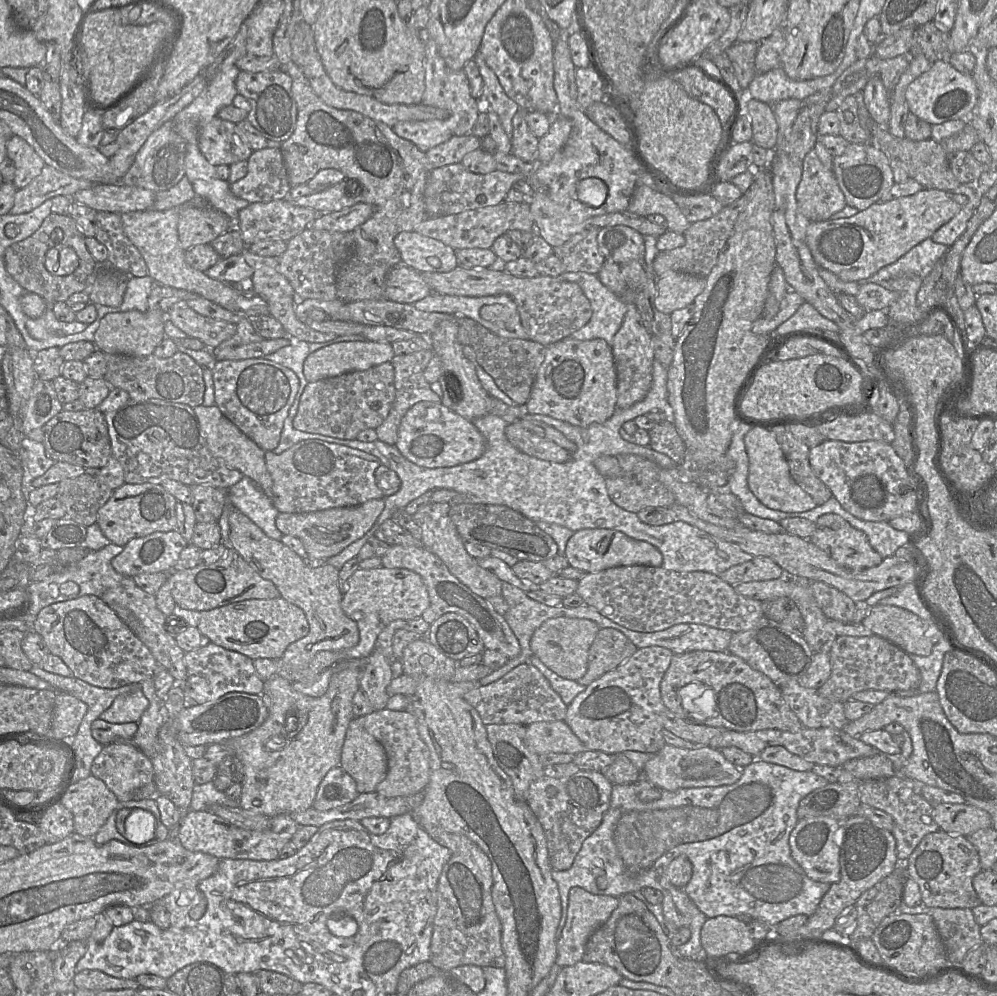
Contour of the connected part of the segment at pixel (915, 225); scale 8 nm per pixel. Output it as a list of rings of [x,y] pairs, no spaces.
[[[960,185],[954,190],[923,189],[916,194],[887,202],[876,202],[857,214],[836,220],[811,221],[806,230],[806,244],[818,267],[829,270],[842,281],[853,282],[869,278],[881,268],[894,263],[911,248],[951,220],[962,208],[976,208],[980,192],[972,185]]]

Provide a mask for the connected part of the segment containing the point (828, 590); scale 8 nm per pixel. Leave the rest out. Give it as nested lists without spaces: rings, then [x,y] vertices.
[[[811,581],[815,601],[828,619],[852,623],[855,602],[838,589],[821,581]]]

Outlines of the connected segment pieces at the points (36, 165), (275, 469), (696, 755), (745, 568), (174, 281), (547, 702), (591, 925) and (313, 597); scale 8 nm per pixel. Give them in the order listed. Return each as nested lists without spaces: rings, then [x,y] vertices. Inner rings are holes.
[[[12,135],[6,143],[7,158],[15,165],[15,177],[12,183],[17,189],[26,187],[40,175],[45,162],[24,139]]]
[[[310,439],[293,445],[282,454],[265,451],[265,460],[273,481],[272,503],[279,512],[315,512],[357,506],[385,497],[374,476],[380,461],[376,456],[358,449]]]
[[[665,744],[645,763],[642,770],[642,778],[662,791],[730,785],[737,782],[741,775],[742,770],[740,768],[729,762],[720,750],[709,746],[686,749]]]
[[[766,556],[753,557],[751,560],[734,565],[722,572],[719,577],[731,585],[744,582],[764,581],[787,576],[783,569]]]
[[[181,206],[164,211],[153,209],[121,214],[123,230],[144,258],[148,275],[155,283],[186,290],[200,295],[221,307],[246,317],[269,315],[267,304],[255,294],[244,294],[232,284],[210,278],[205,272],[192,268],[185,260],[185,251],[180,246],[178,221]]]
[[[528,663],[517,666],[493,683],[477,685],[465,693],[464,699],[477,710],[484,725],[562,721],[567,713],[567,705],[560,695],[545,676]]]
[[[581,887],[569,890],[568,908],[565,925],[557,939],[557,957],[555,964],[560,967],[572,966],[583,959],[586,943],[591,934],[604,924],[619,904],[618,897],[595,895]]]
[[[230,507],[228,545],[234,548],[240,556],[264,579],[270,580],[285,600],[301,608],[309,624],[308,634],[291,643],[280,658],[288,667],[305,668],[314,656],[325,650],[344,650],[352,648],[359,642],[359,630],[355,621],[349,618],[341,608],[342,592],[339,587],[339,569],[324,563],[319,567],[309,567],[293,550],[282,541],[268,537],[249,517],[236,508]]]

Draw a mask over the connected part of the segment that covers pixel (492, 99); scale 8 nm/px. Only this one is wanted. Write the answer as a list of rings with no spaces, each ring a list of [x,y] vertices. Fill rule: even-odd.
[[[479,52],[474,56],[474,60],[479,68],[484,81],[484,94],[481,99],[483,108],[489,108],[499,116],[501,125],[512,138],[512,120],[516,112],[520,109],[518,104],[510,99],[502,88],[496,74],[487,65],[483,55]]]

